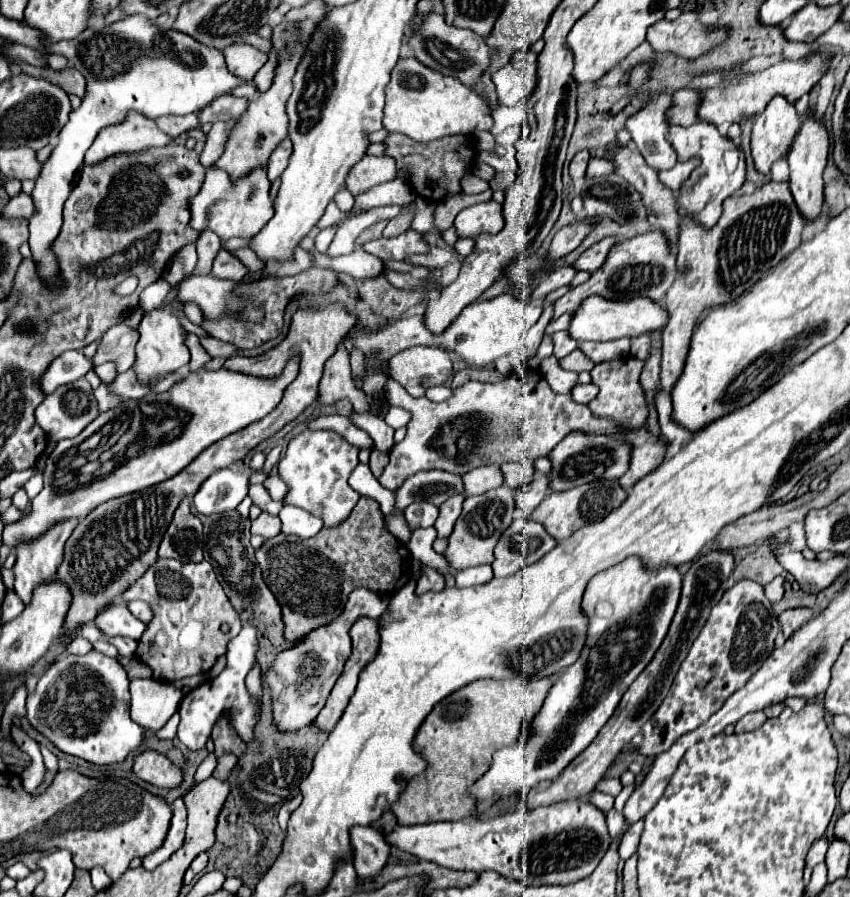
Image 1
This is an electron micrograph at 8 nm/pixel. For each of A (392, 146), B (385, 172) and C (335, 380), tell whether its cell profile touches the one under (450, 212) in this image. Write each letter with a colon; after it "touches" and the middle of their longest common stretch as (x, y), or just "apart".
A: touches (449, 195)
B: apart
C: apart

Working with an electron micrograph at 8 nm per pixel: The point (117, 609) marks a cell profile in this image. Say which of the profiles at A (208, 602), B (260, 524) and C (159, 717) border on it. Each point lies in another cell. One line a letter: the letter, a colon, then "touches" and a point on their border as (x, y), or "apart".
A: touches (144, 632)
B: apart
C: apart

